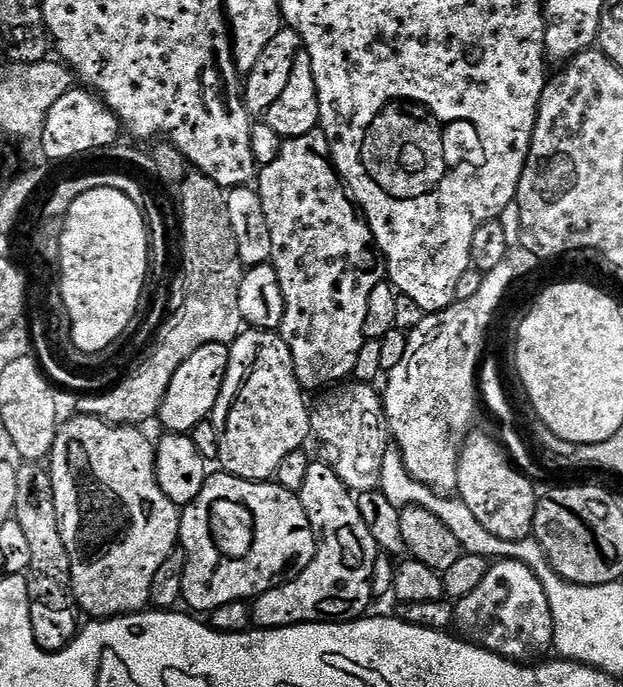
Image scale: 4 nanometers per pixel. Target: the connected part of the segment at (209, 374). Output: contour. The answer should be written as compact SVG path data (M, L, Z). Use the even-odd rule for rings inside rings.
M227 344L202 346L198 350L194 350L194 354L190 354L190 358L186 358L186 362L182 362L182 366L178 366L178 370L175 371L174 376L170 378L166 396L162 398L162 406L158 413L158 421L160 420L160 424L164 427L163 431L165 433L191 434L194 426L198 426L198 422L202 422L211 417L214 406L218 402L218 394L222 390L222 382L226 378L229 351L230 348Z

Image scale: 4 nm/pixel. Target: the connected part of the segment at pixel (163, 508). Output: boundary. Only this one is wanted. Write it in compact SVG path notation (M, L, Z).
M72 414L56 429L51 455L46 460L46 467L52 479L54 490L54 510L58 514L58 530L62 530L62 546L66 546L66 554L70 554L70 574L72 575L72 593L76 595L76 607L81 613L89 612L92 618L110 616L126 616L130 612L143 612L149 607L150 582L154 582L154 573L161 568L162 562L170 558L170 554L178 547L180 539L181 509L166 494L162 494L162 486L156 481L156 449L153 441L148 441L140 433L141 429L126 424L107 424L93 416Z

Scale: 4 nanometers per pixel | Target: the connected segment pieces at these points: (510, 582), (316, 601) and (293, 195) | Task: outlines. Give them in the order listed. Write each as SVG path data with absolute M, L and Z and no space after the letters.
M500 558L489 567L486 578L466 598L455 601L454 628L469 644L490 650L508 660L527 661L527 656L552 648L554 622L550 614L550 602L542 582L526 566L517 560Z
M327 462L309 463L306 480L302 482L302 490L298 493L302 506L306 510L306 518L310 518L312 533L316 535L316 553L306 566L306 570L295 573L283 584L264 592L251 601L252 624L261 628L289 628L295 624L323 624L325 622L347 622L359 620L369 611L368 603L374 600L372 595L372 575L376 565L378 547L370 530L362 520L362 514L356 505L356 496L338 478L332 465Z
M317 130L285 139L282 150L278 150L278 158L274 158L274 162L263 165L259 169L258 191L262 200L262 214L266 214L266 230L270 234L270 263L272 269L278 274L278 286L282 288L282 298L284 299L284 317L280 323L278 334L284 339L290 350L290 358L294 362L298 382L305 390L311 390L311 388L324 390L329 386L347 381L352 376L354 362L358 362L358 350L362 350L365 342L366 302L370 302L370 290L374 290L374 286L378 286L382 282L382 257L376 251L376 242L372 238L371 230L368 229L367 219L361 215L351 195L346 191L340 173L332 167L326 134Z

